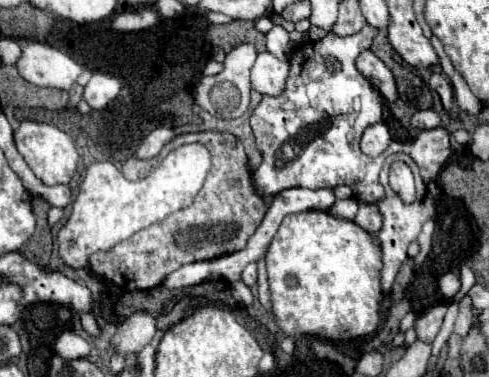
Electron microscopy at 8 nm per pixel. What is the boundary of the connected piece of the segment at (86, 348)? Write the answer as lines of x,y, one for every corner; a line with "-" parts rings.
68,330
68,332
62,332
58,336
54,350
64,360
72,360
72,358
78,360
78,358
86,358
90,354
90,344
88,344
88,340
84,340
76,332

